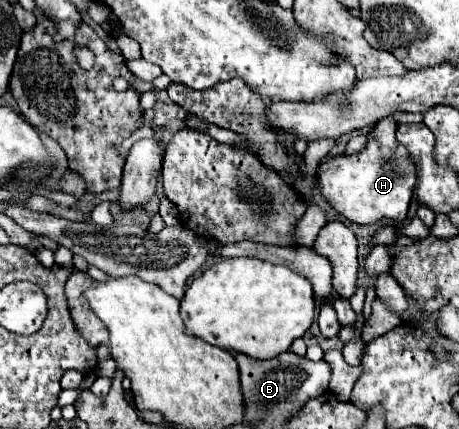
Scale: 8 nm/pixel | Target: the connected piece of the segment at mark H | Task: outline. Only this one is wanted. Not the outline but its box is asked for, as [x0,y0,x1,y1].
[318,114,416,224]

